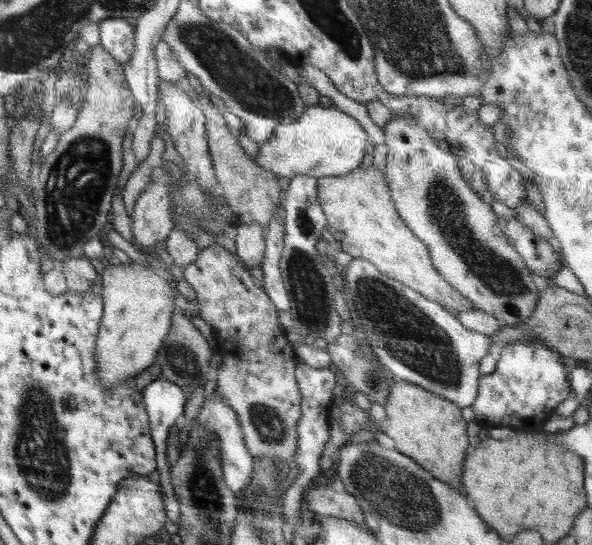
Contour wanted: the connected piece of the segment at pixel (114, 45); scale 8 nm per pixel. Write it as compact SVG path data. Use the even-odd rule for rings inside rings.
M105 18L98 25L100 45L122 65L129 62L135 48L133 21L123 18Z

